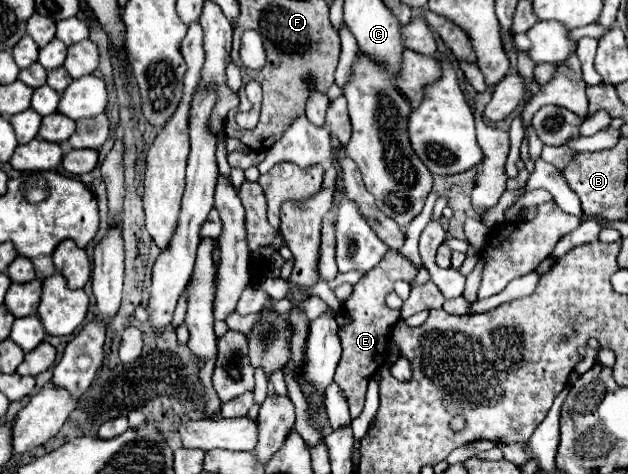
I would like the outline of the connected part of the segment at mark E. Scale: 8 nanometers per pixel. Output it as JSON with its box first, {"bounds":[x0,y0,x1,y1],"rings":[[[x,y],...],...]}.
{"bounds":[334,252,418,418],"rings":[[[388,252],[384,256],[384,260],[372,268],[356,286],[354,292],[350,294],[348,300],[344,300],[342,310],[350,316],[350,324],[340,326],[338,336],[342,340],[342,360],[336,368],[336,376],[334,382],[340,386],[342,394],[348,400],[350,406],[350,416],[358,418],[362,408],[364,408],[364,394],[366,394],[366,386],[368,380],[378,372],[378,368],[386,362],[386,354],[388,354],[388,342],[390,342],[390,332],[394,328],[394,324],[400,318],[398,310],[392,310],[386,306],[384,298],[386,294],[390,294],[394,290],[394,282],[396,280],[406,280],[412,282],[412,278],[418,274],[416,268],[412,268],[412,264],[400,254],[400,252]]]}

